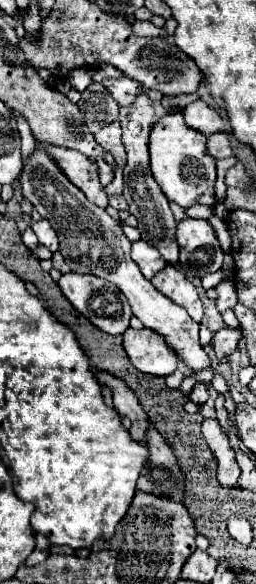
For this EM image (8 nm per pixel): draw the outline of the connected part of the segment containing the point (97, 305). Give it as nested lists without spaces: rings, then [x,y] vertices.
[[[65,273],[59,279],[59,287],[61,287],[63,295],[69,299],[69,303],[81,315],[85,315],[97,329],[101,329],[103,333],[123,335],[129,329],[129,319],[131,319],[133,313],[131,313],[131,309],[127,305],[127,299],[123,297],[123,293],[119,293],[119,289],[115,289],[115,285],[111,285],[109,281],[103,281],[103,279],[91,277],[91,275]]]

